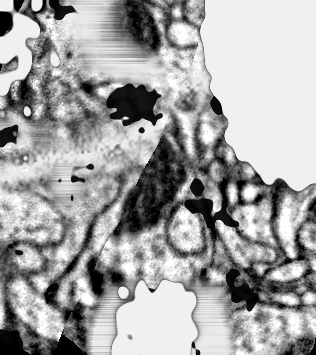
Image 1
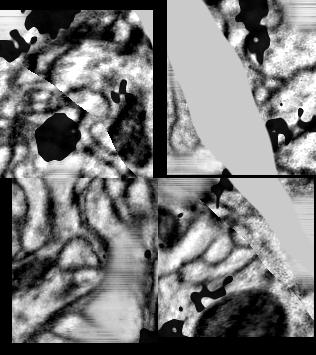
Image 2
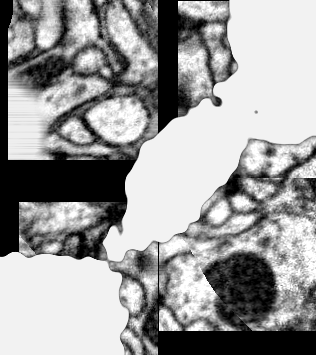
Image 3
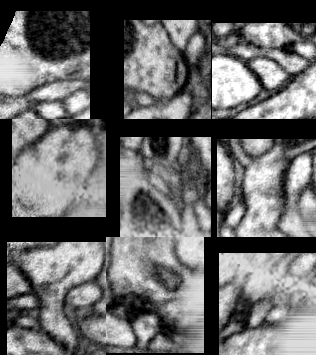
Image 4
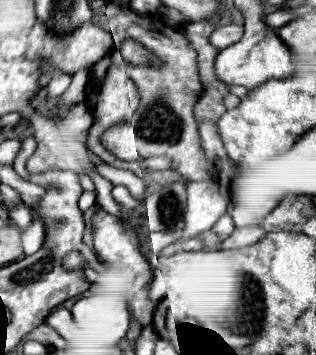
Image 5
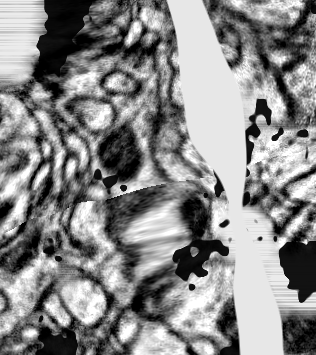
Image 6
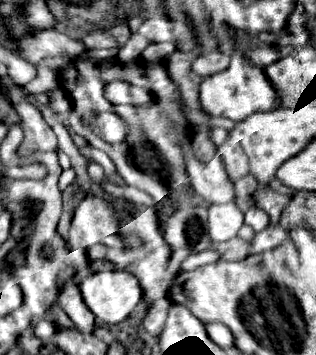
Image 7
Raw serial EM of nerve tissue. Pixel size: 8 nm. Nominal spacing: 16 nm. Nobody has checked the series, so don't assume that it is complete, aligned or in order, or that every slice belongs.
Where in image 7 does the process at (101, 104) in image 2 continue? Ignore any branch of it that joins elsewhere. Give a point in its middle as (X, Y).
(109, 126)

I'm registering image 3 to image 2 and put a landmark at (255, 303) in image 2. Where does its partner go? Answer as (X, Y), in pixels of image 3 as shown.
(251, 265)

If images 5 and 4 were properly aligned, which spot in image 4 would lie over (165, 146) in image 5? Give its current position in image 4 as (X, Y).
(152, 194)

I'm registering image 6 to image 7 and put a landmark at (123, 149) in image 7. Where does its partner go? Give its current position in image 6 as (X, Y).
(104, 140)

